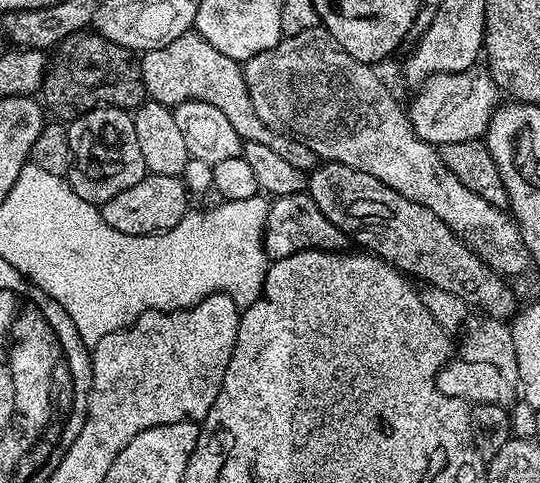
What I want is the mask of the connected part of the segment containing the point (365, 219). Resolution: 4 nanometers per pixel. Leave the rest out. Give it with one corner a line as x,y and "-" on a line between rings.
324,161
307,176
306,194
314,201
314,205
318,205
318,209
322,209
322,213
326,213
330,221
334,221
334,225
338,225
338,229
342,229
342,233
347,235
353,244
361,243
356,245
365,252
384,259
405,275
417,280
425,279
423,282
427,286
446,289
446,293
462,297
465,303
473,308
481,307
484,310
482,312
491,318
508,321
517,314
516,295
508,288
509,280
505,276
490,269
490,265
486,265
482,257
471,251
441,219
434,217
434,213
430,213
426,205
418,205
418,201
402,197
402,193
390,189
390,185
382,185
378,177
370,177
370,173
350,169
350,165

